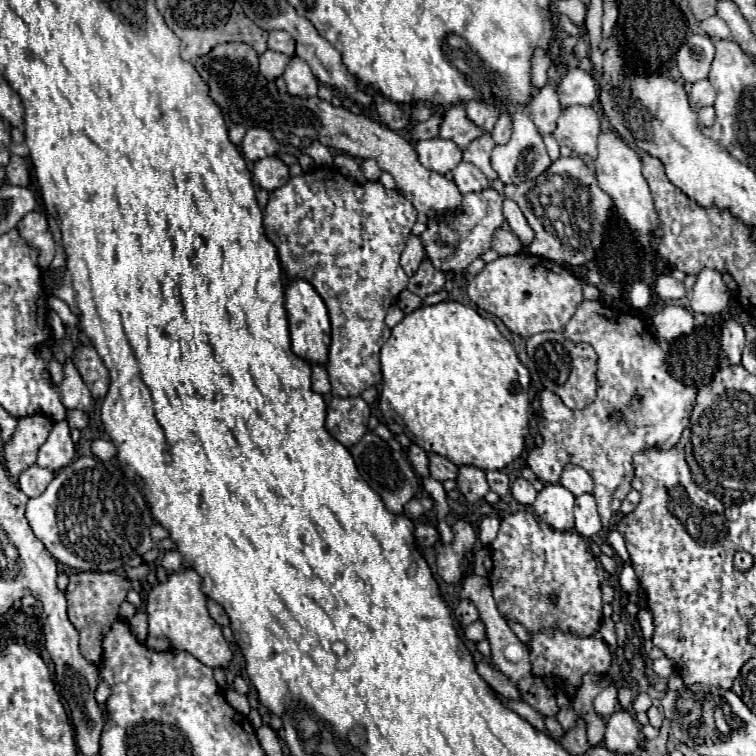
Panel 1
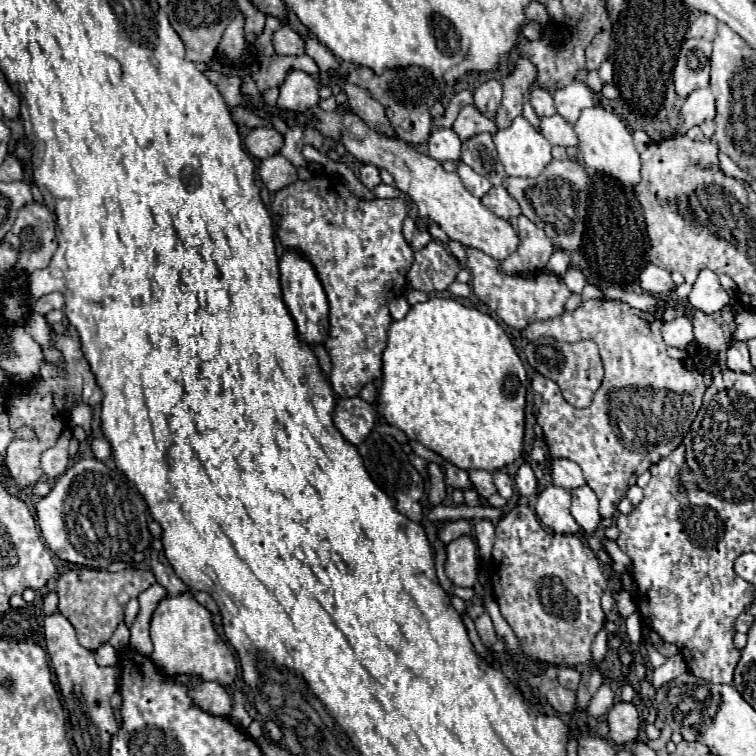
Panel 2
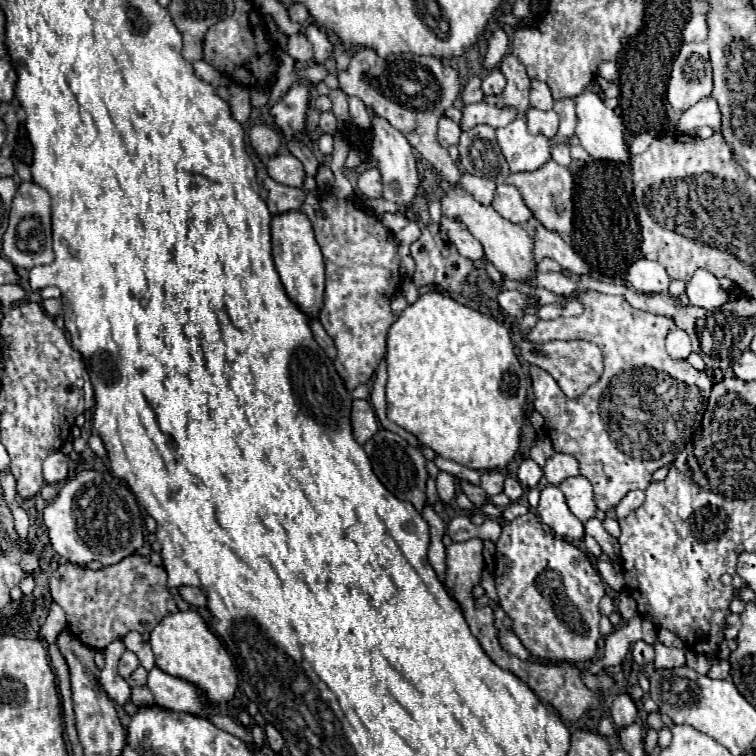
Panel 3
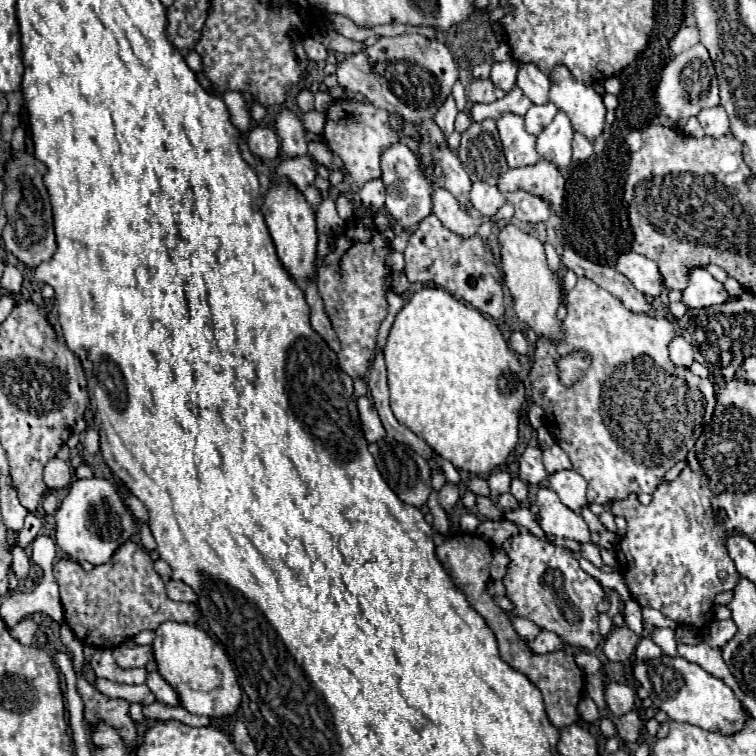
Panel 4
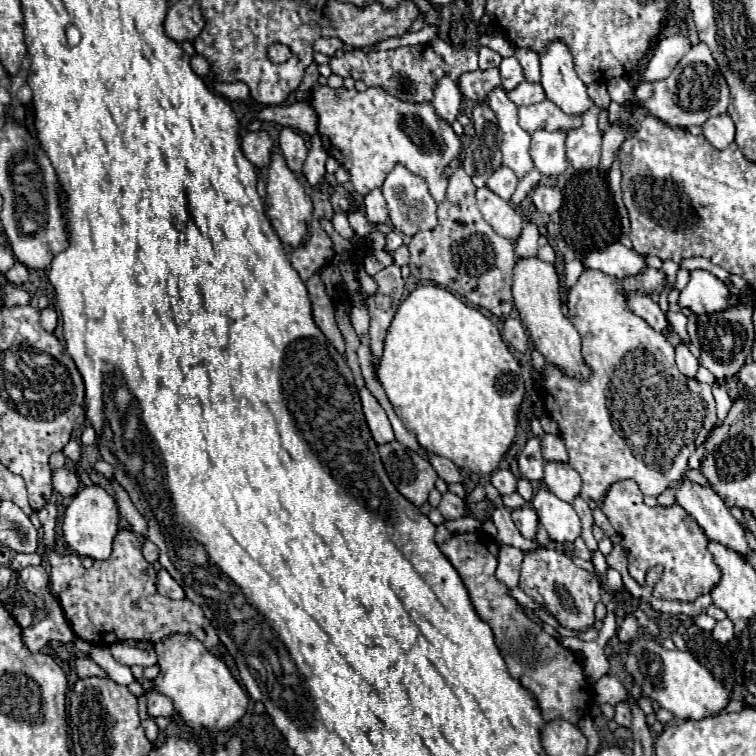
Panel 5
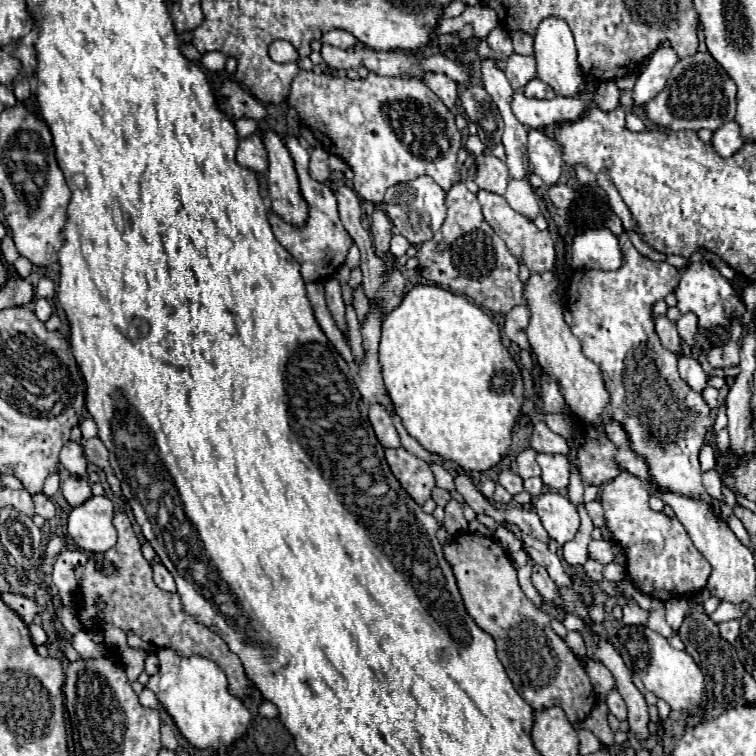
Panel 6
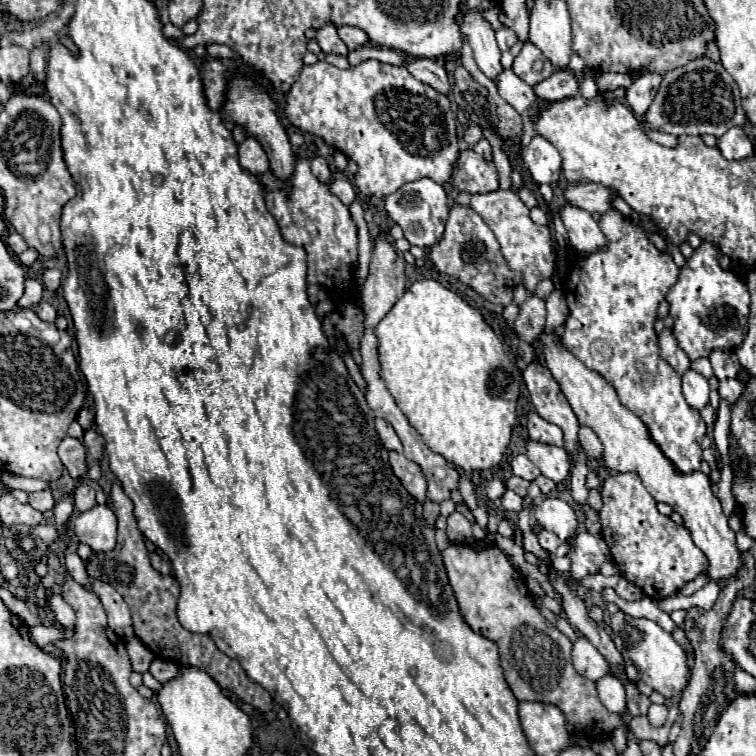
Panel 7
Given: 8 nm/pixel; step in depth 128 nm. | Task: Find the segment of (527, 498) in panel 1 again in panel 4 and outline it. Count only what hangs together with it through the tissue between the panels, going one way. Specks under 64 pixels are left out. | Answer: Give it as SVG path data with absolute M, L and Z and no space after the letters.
M534 430L530 442L520 458L520 480L526 484L540 484L546 478L548 478L548 472L542 464L542 450L538 448L538 436Z

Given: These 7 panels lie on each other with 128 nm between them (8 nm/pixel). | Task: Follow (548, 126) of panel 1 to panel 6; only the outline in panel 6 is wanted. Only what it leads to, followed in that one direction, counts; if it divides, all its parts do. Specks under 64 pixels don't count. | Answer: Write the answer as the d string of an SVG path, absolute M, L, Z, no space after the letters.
M512 30L510 36L512 36L512 44L514 44L516 54L524 54L524 56L532 54L532 36L530 34L526 34L522 30Z

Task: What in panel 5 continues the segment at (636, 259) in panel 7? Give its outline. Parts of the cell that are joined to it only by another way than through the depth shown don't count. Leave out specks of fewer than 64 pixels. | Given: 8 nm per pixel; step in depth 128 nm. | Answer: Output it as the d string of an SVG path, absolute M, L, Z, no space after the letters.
M644 268L640 274L626 276L623 279L604 276L604 272L600 270L584 270L578 282L568 290L566 306L570 310L570 322L582 336L582 352L586 364L592 368L592 376L580 382L548 366L540 378L540 384L546 390L546 412L550 418L558 422L560 436L564 438L564 444L570 454L568 464L582 476L580 496L584 500L592 498L600 502L604 498L604 492L608 492L608 488L616 480L626 478L636 480L642 494L646 496L660 496L666 488L674 488L676 504L680 504L698 522L698 526L706 532L710 540L728 544L728 548L732 548L734 552L748 556L750 546L746 542L744 530L740 522L728 512L724 500L710 486L700 486L692 480L686 480L688 458L696 450L698 436L706 438L710 430L716 426L716 406L712 388L678 372L674 362L674 346L668 342L664 334L650 328L646 320L642 320L628 308L628 300L620 292L620 283L633 283L633 291L650 296L660 294L667 282L664 270L656 268Z

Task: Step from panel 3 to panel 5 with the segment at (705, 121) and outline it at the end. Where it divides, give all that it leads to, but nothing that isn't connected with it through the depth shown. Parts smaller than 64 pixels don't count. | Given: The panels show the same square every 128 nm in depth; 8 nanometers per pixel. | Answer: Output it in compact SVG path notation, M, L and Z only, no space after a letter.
M716 116L708 120L708 124L704 124L702 128L704 128L706 140L718 150L726 150L734 142L736 128L730 116Z

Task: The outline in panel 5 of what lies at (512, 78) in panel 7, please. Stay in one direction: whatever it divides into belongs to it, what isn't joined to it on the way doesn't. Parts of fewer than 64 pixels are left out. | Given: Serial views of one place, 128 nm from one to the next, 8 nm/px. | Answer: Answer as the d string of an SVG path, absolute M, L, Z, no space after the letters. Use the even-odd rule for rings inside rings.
M590 84L588 86L588 96L590 96L590 100L596 104L596 106L600 106L602 110L606 110L608 108L608 104L610 104L610 96L608 96L608 92L606 92L606 84ZM544 100L532 106L520 106L518 108L518 122L526 132L536 132L536 130L548 130L548 132L556 132L556 130L572 130L578 128L582 124L582 114L566 114L562 112L554 102Z

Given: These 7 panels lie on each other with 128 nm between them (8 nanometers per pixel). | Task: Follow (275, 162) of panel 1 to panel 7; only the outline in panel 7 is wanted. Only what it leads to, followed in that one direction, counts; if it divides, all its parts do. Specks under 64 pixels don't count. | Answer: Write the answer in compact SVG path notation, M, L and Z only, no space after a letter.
M316 156L312 162L312 174L320 180L320 182L330 182L330 168L328 168L328 162L322 158L322 156Z

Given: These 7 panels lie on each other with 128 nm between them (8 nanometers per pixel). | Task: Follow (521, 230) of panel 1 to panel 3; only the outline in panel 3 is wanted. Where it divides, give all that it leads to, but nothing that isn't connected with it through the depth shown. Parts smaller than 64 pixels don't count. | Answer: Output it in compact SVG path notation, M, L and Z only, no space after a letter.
M544 226L536 228L534 252L536 252L536 260L552 258L562 266L562 270L568 270L570 274L576 276L590 274L590 266L556 232L546 230Z

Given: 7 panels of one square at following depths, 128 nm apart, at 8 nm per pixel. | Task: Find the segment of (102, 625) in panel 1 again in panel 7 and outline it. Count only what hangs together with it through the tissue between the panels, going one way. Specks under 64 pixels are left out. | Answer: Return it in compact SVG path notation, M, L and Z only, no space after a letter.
M116 482L112 484L110 498L112 498L112 508L118 518L118 544L108 554L100 552L100 554L90 556L88 574L92 578L98 578L102 582L118 586L118 592L122 594L122 598L126 600L126 604L132 610L134 634L142 642L146 642L144 646L150 648L156 658L160 658L160 660L168 658L170 662L174 662L178 666L194 666L198 670L204 670L218 682L218 686L222 690L232 690L236 696L240 696L248 704L256 706L260 712L270 712L274 708L272 696L260 684L252 682L236 660L232 660L224 652L220 652L208 636L194 634L194 632L188 632L186 628L182 628L182 624L176 618L176 600L180 596L178 582L172 576L162 576L158 570L152 568L144 534L140 532L136 516L134 516L134 504L124 494L120 484L116 484Z

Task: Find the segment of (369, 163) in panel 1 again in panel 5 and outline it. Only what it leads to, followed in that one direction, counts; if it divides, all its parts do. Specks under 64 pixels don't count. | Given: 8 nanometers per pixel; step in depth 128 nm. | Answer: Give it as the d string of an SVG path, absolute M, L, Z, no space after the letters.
M380 190L376 192L370 192L366 198L364 198L364 210L366 210L366 218L380 226L386 222L388 218L388 208L386 208L386 202L384 202L384 196Z

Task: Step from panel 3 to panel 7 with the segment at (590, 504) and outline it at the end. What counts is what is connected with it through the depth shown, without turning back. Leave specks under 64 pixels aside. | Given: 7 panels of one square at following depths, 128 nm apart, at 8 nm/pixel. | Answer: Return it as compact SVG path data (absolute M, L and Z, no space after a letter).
M528 440L526 456L540 468L542 476L554 480L556 484L564 482L570 476L572 460L570 460L570 456L568 456L568 452L564 448Z

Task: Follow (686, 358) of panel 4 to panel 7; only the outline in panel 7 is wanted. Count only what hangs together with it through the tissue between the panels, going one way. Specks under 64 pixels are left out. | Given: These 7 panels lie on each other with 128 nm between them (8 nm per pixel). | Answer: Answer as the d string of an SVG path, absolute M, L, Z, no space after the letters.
M688 370L682 376L682 392L684 392L684 398L686 398L688 406L694 408L694 410L698 410L698 412L710 402L708 382L706 382L704 376L700 376L694 370Z

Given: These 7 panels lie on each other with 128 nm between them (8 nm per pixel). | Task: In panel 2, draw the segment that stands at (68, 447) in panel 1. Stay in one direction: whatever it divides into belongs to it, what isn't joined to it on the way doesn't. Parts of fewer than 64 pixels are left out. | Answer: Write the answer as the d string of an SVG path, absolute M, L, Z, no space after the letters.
M64 430L58 444L54 448L48 448L42 454L42 470L48 478L58 478L68 468L68 442L72 438L70 430Z

